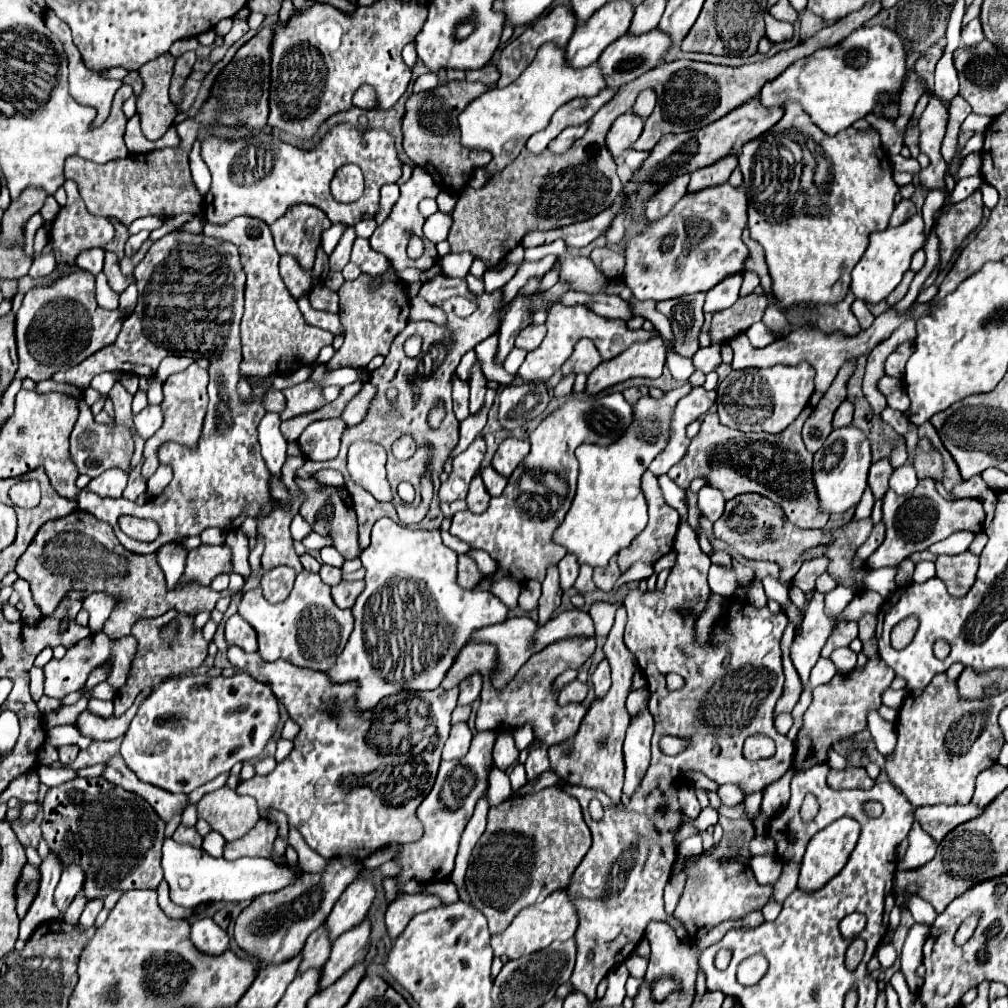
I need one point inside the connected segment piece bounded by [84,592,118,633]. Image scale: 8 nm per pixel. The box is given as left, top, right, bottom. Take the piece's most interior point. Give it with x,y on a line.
99,604

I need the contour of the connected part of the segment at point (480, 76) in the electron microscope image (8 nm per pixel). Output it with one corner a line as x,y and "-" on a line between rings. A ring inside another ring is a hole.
500,44
493,56
494,58
492,58
487,65
484,65
482,69
466,71
466,79
468,79
468,81
482,81
482,83
486,83
486,85
492,85
492,83
496,83
496,81
498,81
498,77
500,77
500,71
498,71
497,62
503,47
504,46
501,46

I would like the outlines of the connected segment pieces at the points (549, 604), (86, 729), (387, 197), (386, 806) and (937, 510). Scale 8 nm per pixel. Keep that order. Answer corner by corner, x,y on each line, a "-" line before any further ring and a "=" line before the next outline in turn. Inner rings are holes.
550,565
546,571
546,579
542,581
542,595
538,601
538,623
546,623
554,609
560,607
560,597
562,597
562,589
560,589
560,581
558,581
558,567
=
138,695
138,699
134,701
134,705
122,715
122,717
110,717
110,719
102,719
98,715
92,715
90,711
84,711
78,721
76,727
82,735
90,737
90,739
100,739
100,741
112,741
116,737
122,737
128,731
128,725
132,721
132,717
136,715
138,703
144,699
144,695
=
382,187
380,211
378,211
378,215
376,215
376,223
378,223
378,225
382,225
382,223
384,223
384,219
390,215
392,205
396,203
396,195
392,195
392,191
390,191
390,189
392,189
392,187
=
250,659
254,661
252,665
256,667
250,667
250,673
254,673
254,677
266,685
270,685
270,689
274,691
274,695
278,697
278,701
282,701
282,705
286,707
286,711
290,713
290,719
294,719
298,725
300,725
300,733
296,735
294,739
294,749
290,751
290,755
280,761
276,765
276,769
270,773
270,775
264,775
264,777
252,777
250,781
242,781
238,787
236,787
236,793
238,795
250,795
258,801
258,807
260,809
278,809
278,811
284,811
288,815
288,823
294,825
304,841
310,845
310,849
314,849
318,855
322,855
324,859
334,859
334,857
354,857
354,859
360,859
364,861
370,853
374,853
376,849
384,847
384,845
390,845
390,843
412,843
412,841
418,841
424,833
422,829
422,823
418,821
416,817
416,809
418,805
426,799
426,795
430,793
432,785
434,785
434,779
436,779
436,773
438,773
438,767
440,767
440,747
444,745
446,741
446,735
444,733
438,733
438,743
436,743
436,749
412,749
410,753
404,753
404,749
372,749
370,747
370,725
372,725
372,711
362,715
362,719
358,719
358,715
354,715
354,711
350,711
350,687
338,687
338,691
330,691
330,687
326,687
326,673
320,673
320,671
306,671
306,669
300,669
300,667
294,667
290,661
274,661
274,663
266,663
262,659
=
922,479
912,493
898,495
892,489
882,497
882,521
886,525
884,543
870,555
868,567
896,567
916,551
928,549
932,543
946,539
956,531
982,531
982,505
976,501
950,501
938,495
932,479

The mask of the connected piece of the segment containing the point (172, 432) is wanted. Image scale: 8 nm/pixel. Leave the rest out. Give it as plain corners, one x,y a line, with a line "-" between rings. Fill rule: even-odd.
192,363
186,371
174,373
166,379
164,383
164,401
162,401
162,409
164,409
164,425
160,427
160,431
156,431
154,437
150,437
146,441
144,447
144,463
142,463
142,475
150,477
156,469
158,469
158,449
168,443
180,443
186,447
194,447
194,443
198,443
200,433
202,433
202,421
206,415
206,407
208,407
208,371
198,367
198,363

